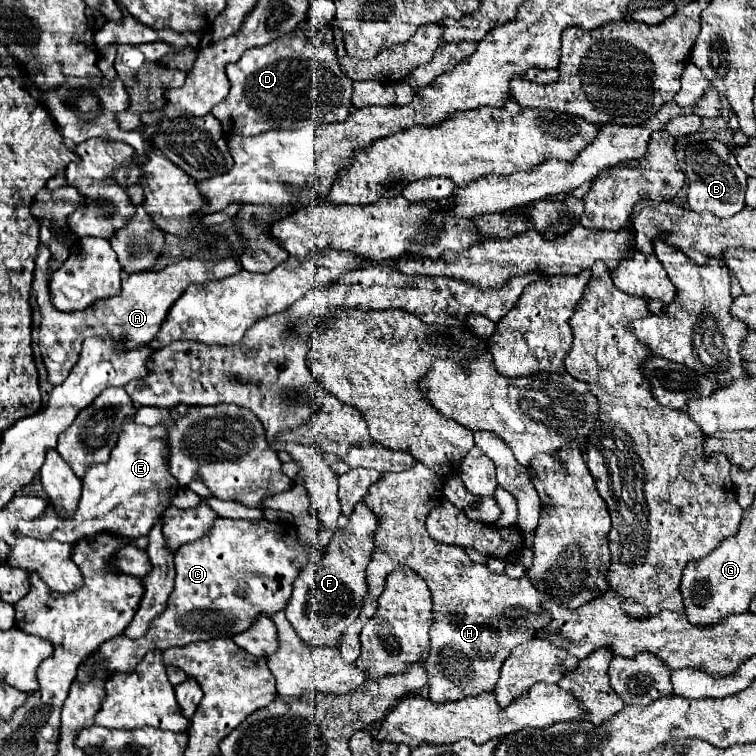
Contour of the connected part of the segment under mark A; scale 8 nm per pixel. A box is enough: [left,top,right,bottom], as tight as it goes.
[33,245,239,385]

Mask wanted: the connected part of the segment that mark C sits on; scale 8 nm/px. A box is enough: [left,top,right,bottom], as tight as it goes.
[87,519,323,673]

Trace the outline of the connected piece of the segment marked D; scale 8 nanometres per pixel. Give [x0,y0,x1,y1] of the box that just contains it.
[211,19,353,135]

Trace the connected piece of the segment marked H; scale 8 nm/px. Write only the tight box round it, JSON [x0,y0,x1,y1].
[339,461,549,703]

